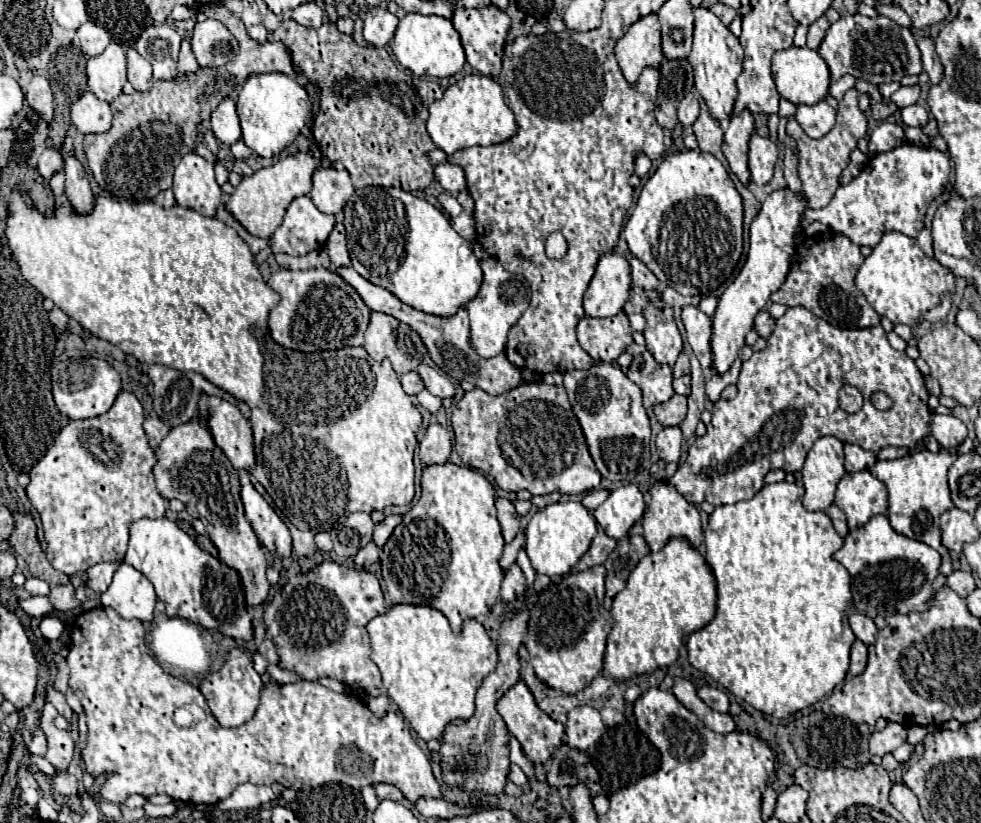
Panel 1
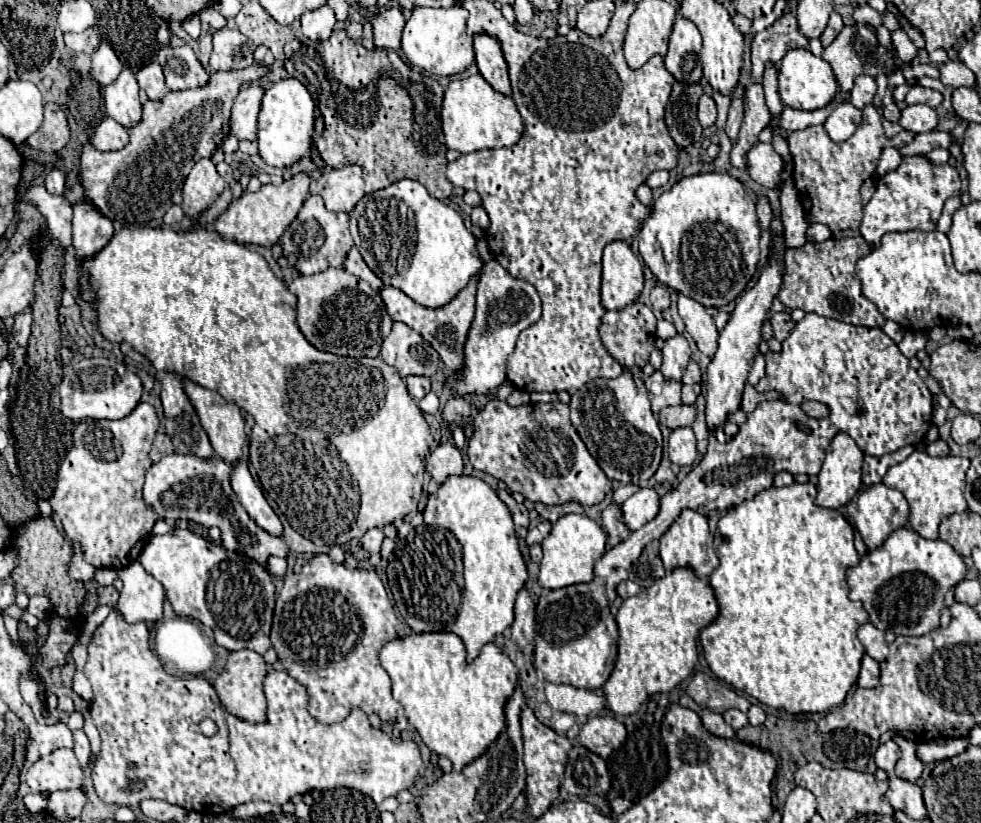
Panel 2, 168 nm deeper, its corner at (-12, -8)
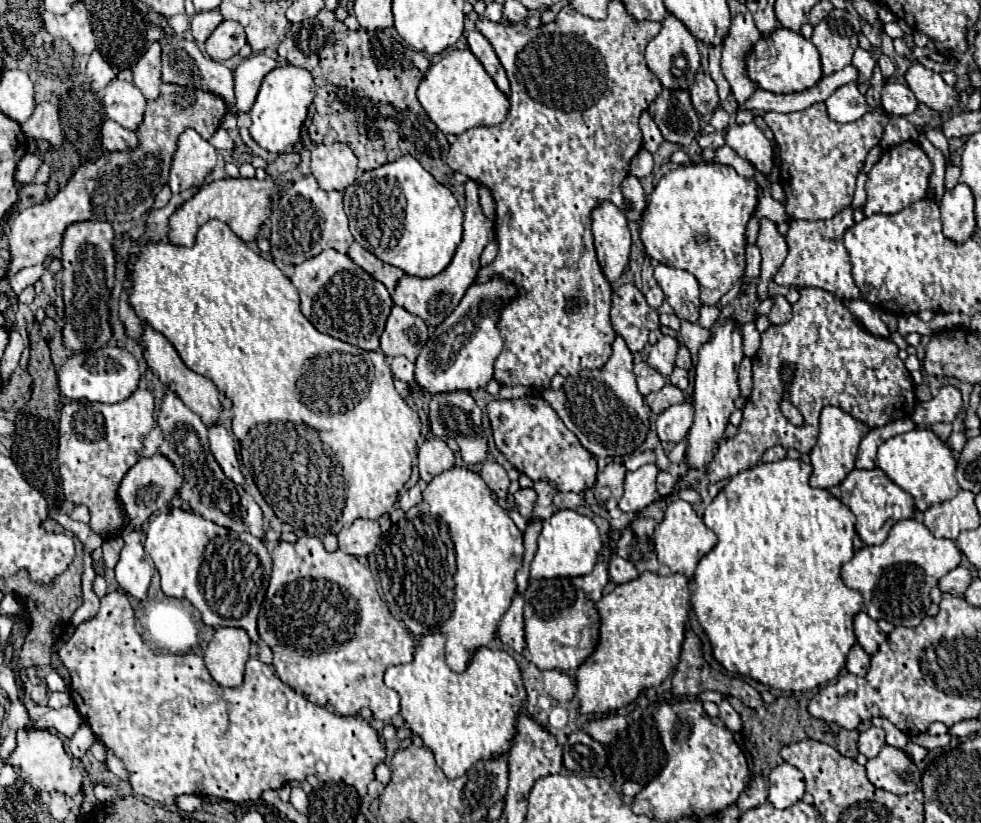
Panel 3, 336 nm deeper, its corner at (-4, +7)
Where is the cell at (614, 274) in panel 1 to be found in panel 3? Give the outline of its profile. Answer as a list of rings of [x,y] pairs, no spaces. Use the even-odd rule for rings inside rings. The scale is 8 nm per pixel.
[[[602,202],[592,212],[592,234],[600,268],[612,284],[630,266],[632,240],[628,220],[612,202]]]

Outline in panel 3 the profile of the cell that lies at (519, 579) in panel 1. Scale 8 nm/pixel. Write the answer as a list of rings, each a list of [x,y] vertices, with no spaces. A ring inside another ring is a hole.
[[[516,594],[512,600],[512,606],[508,612],[502,616],[500,626],[498,626],[498,636],[504,644],[514,648],[516,652],[522,652],[526,642],[524,642],[524,598],[522,594]]]

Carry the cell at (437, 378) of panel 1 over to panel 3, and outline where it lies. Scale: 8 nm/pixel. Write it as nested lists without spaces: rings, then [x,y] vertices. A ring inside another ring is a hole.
[[[456,390],[456,392],[432,394],[430,396],[430,428],[432,428],[432,434],[438,438],[454,436],[460,446],[462,460],[466,464],[478,464],[478,462],[486,460],[488,438],[482,432],[482,412],[468,392]]]

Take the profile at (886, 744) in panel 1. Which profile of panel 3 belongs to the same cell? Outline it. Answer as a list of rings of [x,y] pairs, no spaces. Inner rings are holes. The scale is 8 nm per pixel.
[[[868,728],[866,732],[860,734],[860,740],[858,740],[858,750],[860,754],[864,754],[866,758],[876,758],[880,748],[886,744],[886,734],[882,728]]]

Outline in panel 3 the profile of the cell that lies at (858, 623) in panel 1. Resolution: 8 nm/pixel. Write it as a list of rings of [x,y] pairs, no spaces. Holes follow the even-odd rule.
[[[858,612],[854,616],[854,632],[858,638],[858,644],[868,652],[874,654],[878,650],[878,640],[882,634],[878,624],[866,614],[866,612]]]

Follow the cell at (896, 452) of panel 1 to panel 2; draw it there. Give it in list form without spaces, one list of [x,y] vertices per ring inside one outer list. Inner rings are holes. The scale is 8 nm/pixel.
[[[936,439],[934,443],[930,443],[924,451],[928,451],[928,455],[934,455],[934,457],[946,457],[948,453],[950,453],[950,447],[948,447],[948,443],[944,441],[944,439]]]

